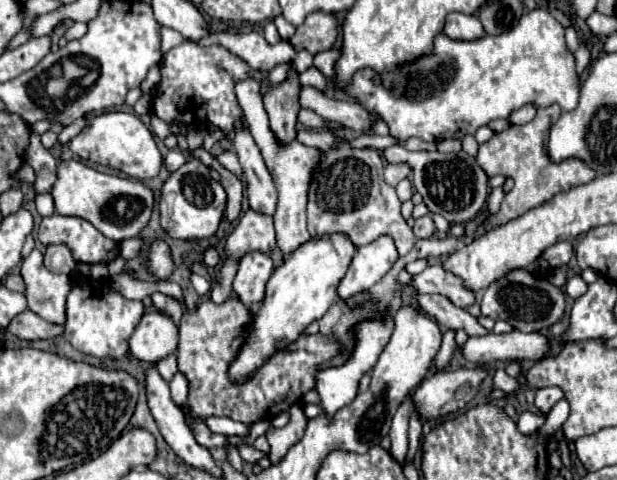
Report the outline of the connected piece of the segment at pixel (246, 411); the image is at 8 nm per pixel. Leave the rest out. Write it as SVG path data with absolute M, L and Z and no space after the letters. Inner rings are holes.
M117 274L109 280L109 286L131 300L143 300L145 296L153 294L155 290L163 294L171 294L183 306L183 318L179 326L179 348L177 348L177 362L179 370L189 378L189 408L195 418L207 416L227 416L243 424L271 420L281 412L287 412L295 402L301 400L305 392L315 386L315 370L323 360L329 360L337 354L339 346L329 336L307 336L301 334L297 342L273 354L245 384L233 384L227 376L227 366L233 362L243 338L247 334L251 314L239 300L227 300L223 306L211 302L211 298L203 298L195 312L189 312L185 306L183 291L175 282L161 280L161 282L141 282L127 274Z

